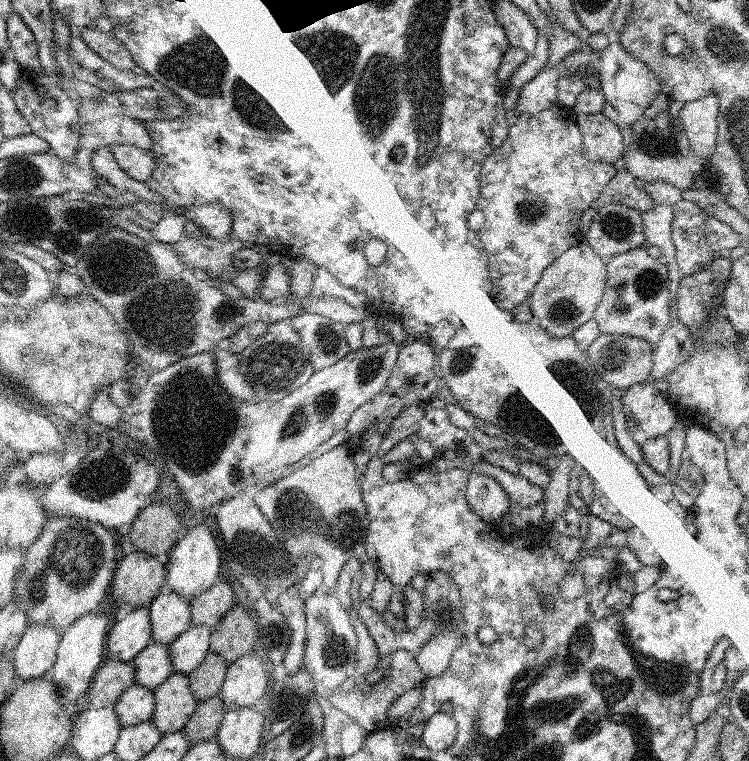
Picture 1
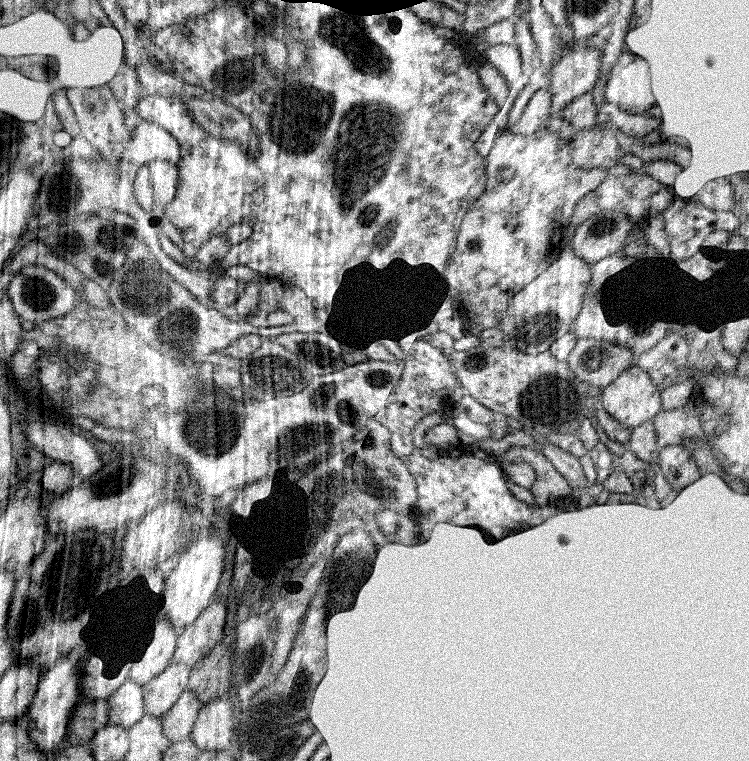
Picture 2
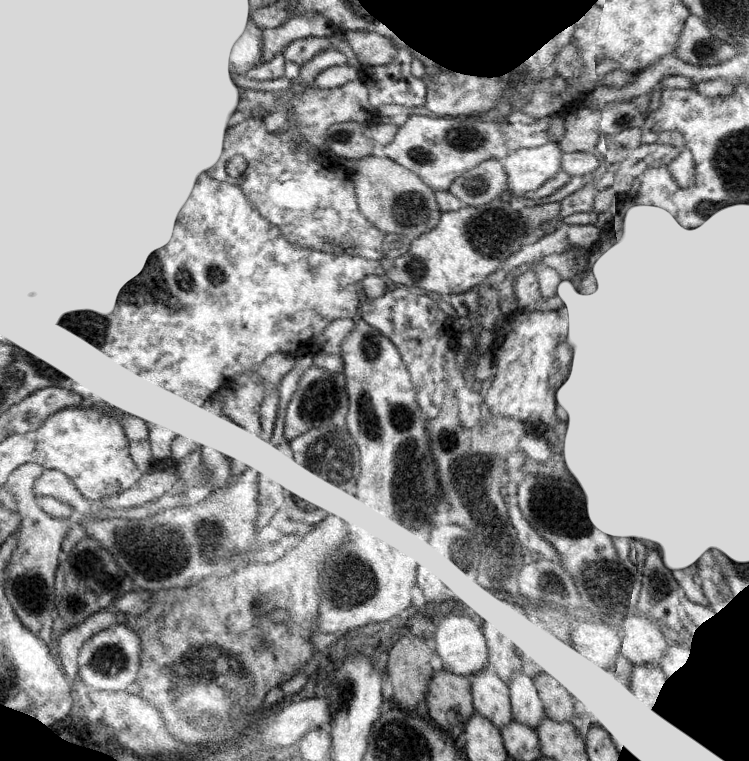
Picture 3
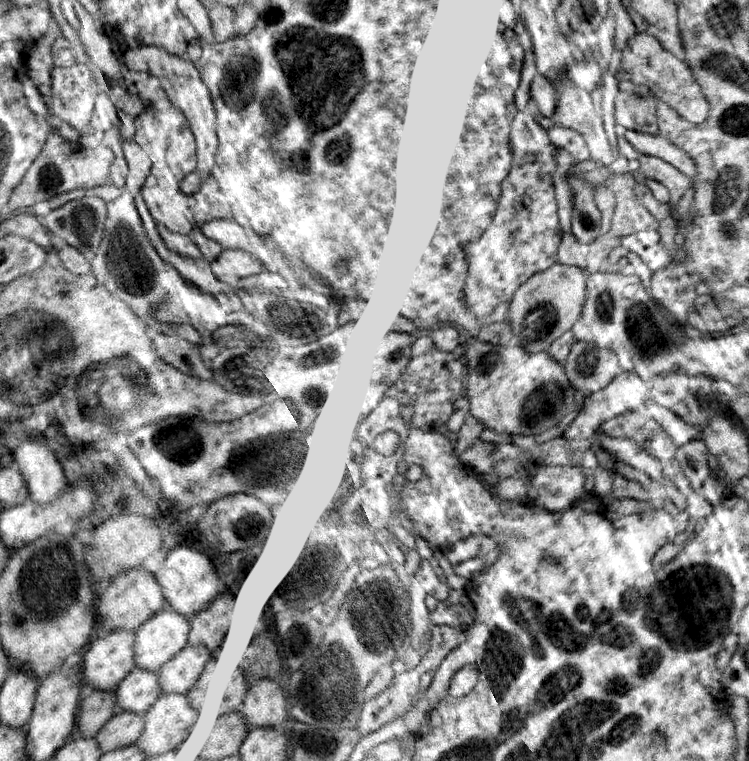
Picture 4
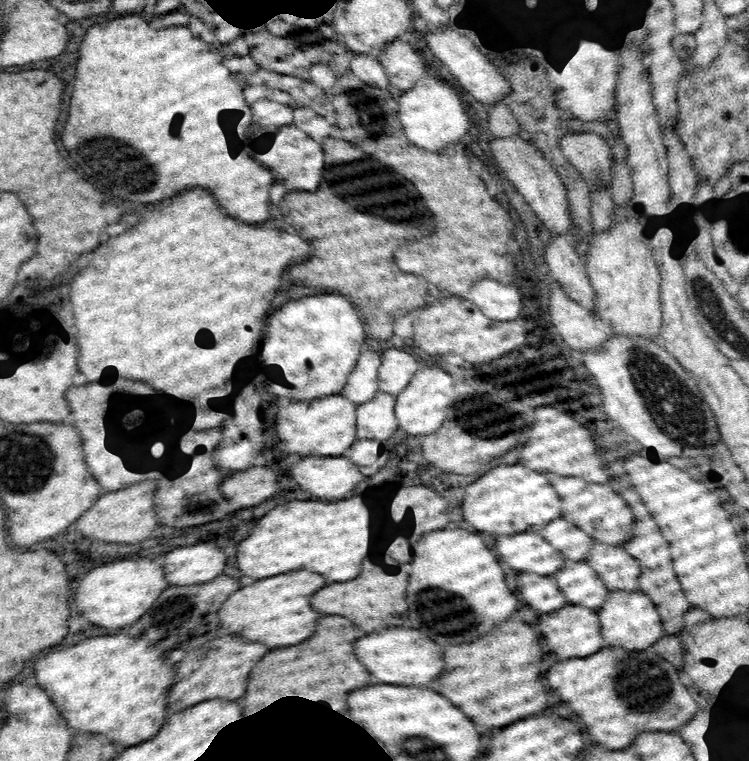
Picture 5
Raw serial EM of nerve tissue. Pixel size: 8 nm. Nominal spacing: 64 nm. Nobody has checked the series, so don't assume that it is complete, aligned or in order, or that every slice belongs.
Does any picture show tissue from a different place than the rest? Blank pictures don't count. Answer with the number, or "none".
5

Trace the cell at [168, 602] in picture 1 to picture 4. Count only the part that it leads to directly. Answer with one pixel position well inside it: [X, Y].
[160, 640]

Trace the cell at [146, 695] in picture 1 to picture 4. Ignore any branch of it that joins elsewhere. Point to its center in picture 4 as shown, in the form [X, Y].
[125, 730]

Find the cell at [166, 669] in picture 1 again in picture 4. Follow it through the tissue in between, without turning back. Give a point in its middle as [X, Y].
[142, 689]

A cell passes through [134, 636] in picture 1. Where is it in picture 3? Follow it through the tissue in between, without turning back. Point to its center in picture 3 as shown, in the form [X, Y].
[485, 747]

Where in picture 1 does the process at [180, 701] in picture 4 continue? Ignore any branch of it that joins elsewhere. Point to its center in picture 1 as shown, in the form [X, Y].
[174, 704]

